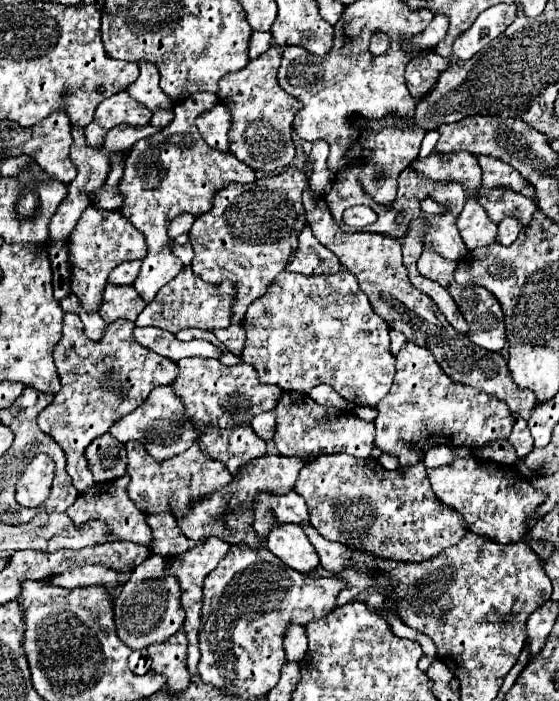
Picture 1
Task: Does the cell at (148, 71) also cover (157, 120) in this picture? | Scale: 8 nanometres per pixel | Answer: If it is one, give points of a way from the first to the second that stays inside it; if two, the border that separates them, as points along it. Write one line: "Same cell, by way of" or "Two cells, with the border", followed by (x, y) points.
Two cells, with the border (153, 112), (156, 112), (160, 109), (173, 109)

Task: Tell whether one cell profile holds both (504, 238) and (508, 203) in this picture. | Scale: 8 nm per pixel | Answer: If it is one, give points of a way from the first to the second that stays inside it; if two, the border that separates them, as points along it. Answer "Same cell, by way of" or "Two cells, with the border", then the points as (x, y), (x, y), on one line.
Two cells, with the border (498, 225), (506, 217), (516, 217), (516, 219), (520, 221), (520, 223), (522, 224), (523, 228)

